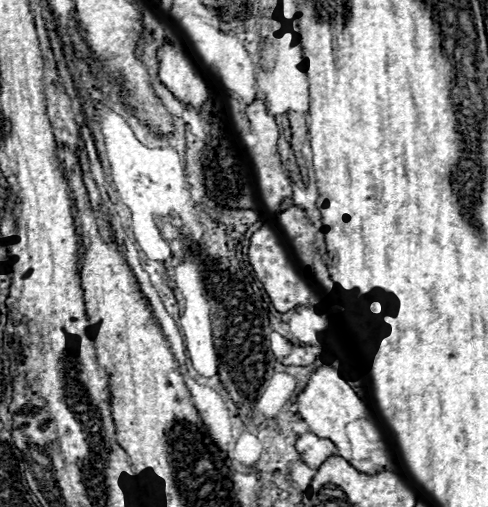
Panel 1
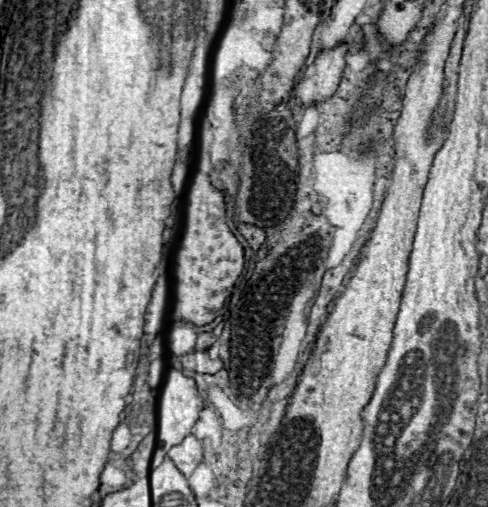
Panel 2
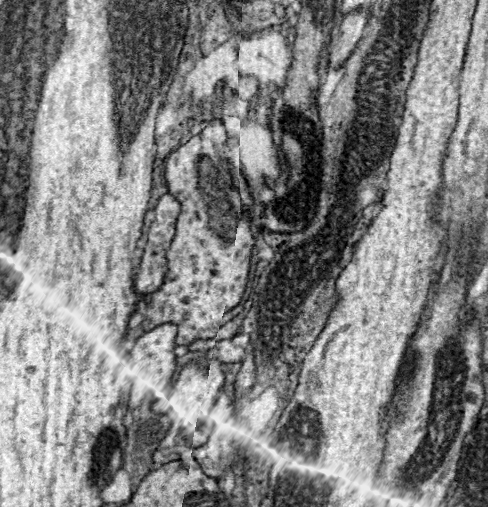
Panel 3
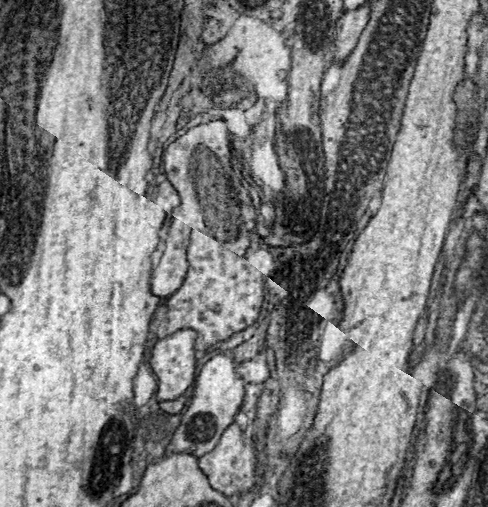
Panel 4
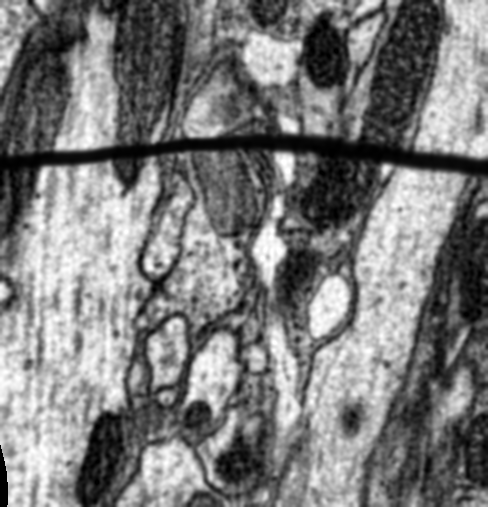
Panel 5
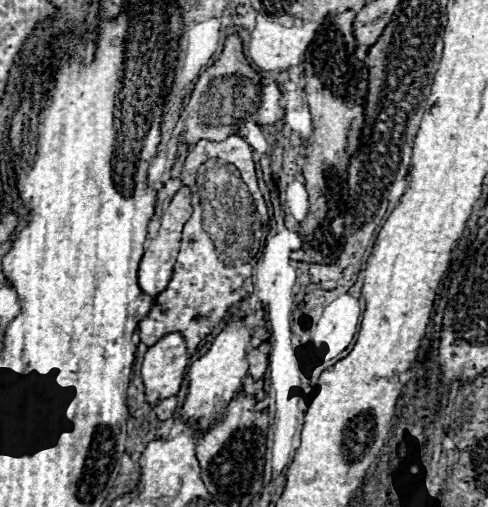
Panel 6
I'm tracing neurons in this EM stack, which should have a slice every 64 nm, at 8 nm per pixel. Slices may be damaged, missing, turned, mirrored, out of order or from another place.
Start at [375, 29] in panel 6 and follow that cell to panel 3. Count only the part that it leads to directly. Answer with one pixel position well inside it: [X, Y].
[351, 32]

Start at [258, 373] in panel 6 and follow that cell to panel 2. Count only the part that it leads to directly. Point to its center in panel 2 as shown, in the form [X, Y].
[199, 362]

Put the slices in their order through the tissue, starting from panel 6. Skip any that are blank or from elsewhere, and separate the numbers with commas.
6, 5, 4, 3, 2, 1

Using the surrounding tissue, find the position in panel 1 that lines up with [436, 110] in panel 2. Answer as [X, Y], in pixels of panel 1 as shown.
[58, 103]

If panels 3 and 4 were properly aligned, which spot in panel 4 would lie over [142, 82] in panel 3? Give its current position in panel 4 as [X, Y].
[139, 70]

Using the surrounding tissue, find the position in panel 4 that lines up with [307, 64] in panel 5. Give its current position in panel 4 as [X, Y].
[299, 45]

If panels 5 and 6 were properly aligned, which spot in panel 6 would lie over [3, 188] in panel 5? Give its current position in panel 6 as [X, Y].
[0, 198]

